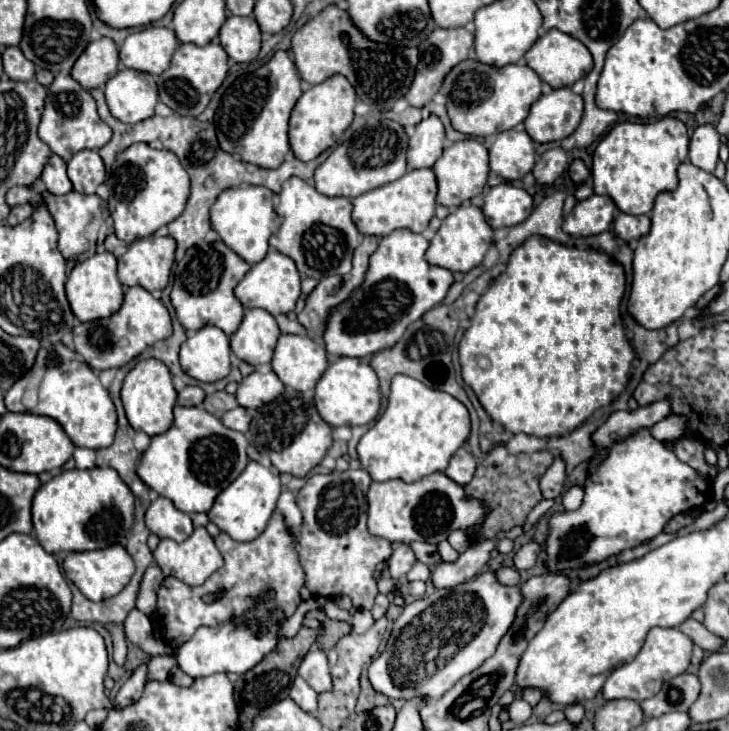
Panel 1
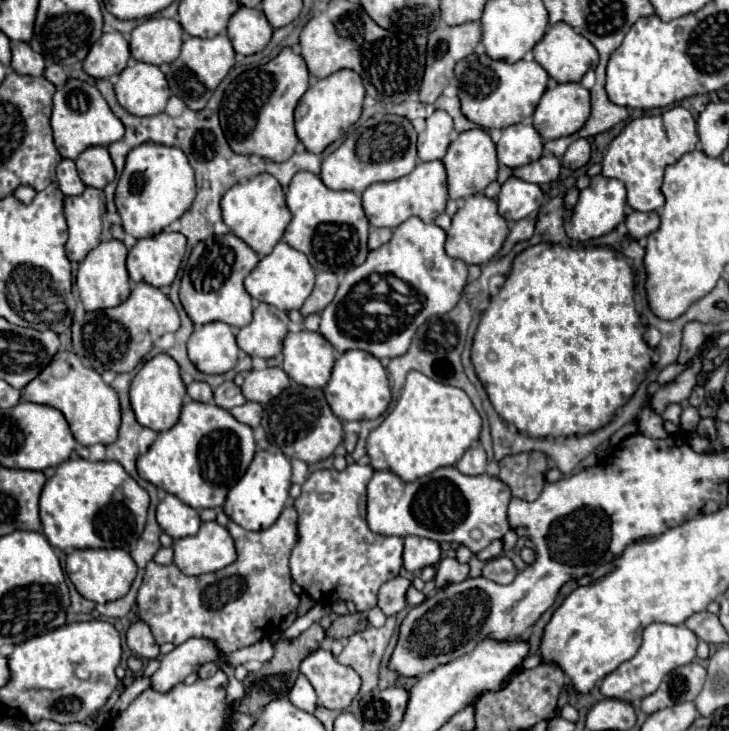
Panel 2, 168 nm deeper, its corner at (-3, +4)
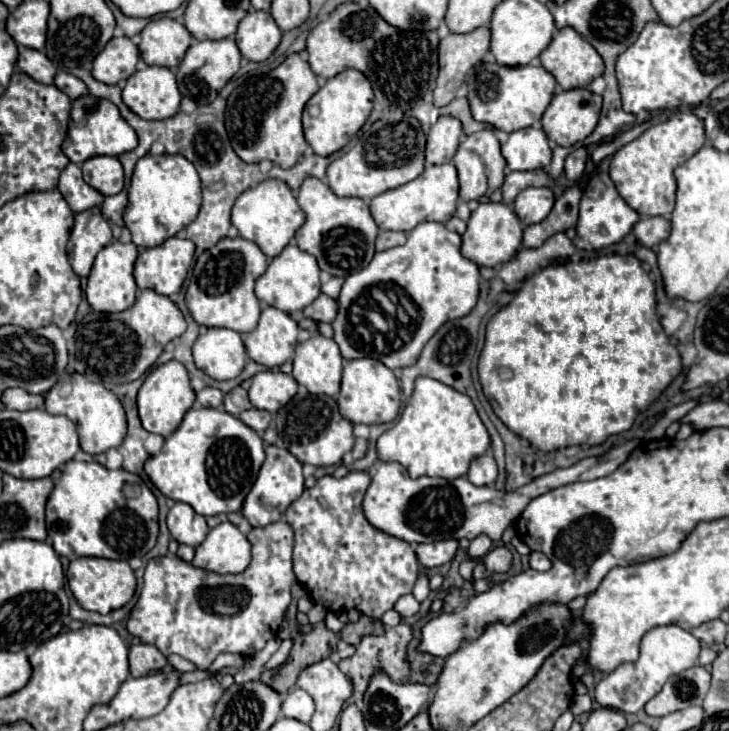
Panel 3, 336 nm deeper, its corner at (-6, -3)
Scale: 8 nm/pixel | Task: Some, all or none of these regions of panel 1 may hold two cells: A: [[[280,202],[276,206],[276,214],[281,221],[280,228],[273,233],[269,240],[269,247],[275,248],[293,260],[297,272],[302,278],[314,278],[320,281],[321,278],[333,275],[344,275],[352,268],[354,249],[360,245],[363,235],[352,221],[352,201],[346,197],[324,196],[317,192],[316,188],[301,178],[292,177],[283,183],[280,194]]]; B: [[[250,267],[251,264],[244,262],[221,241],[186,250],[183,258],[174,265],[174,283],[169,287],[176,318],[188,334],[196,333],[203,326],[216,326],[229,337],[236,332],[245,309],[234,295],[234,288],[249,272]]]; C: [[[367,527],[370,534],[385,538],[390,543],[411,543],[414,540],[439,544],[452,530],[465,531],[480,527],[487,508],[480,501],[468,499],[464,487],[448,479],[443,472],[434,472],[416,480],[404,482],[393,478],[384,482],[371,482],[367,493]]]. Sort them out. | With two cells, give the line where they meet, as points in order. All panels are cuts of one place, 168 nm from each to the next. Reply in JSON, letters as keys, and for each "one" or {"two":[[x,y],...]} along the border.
{"A":"one","B":"one","C":"one"}

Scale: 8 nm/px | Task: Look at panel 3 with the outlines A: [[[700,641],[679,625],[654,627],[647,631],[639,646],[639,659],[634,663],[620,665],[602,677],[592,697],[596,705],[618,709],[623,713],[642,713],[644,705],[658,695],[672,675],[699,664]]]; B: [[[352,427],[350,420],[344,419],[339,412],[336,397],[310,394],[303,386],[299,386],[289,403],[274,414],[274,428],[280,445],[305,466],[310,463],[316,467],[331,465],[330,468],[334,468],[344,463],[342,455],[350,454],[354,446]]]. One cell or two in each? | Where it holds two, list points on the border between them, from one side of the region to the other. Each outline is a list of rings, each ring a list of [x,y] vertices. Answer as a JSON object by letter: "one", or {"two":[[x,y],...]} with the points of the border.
{"A":"one","B":"one"}

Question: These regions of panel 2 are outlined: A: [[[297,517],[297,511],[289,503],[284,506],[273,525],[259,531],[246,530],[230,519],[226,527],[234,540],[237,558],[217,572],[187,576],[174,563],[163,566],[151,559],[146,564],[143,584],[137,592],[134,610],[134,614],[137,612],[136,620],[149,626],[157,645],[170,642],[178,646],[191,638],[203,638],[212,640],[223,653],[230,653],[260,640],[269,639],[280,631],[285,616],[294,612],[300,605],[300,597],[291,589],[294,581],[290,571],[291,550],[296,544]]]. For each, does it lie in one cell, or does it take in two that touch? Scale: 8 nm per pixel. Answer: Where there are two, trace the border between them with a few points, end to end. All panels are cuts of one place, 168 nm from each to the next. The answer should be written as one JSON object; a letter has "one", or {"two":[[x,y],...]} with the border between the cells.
{"A":"one"}

